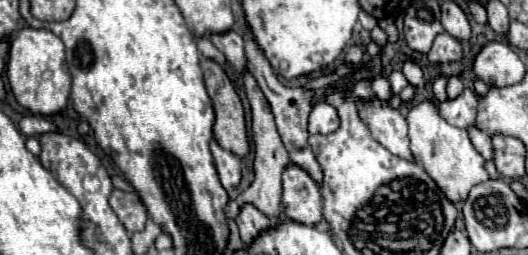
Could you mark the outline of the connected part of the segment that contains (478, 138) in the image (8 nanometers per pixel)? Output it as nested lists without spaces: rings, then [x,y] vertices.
[[[475,123],[467,127],[469,131],[469,137],[471,137],[471,143],[473,147],[485,157],[485,159],[493,159],[493,145],[491,145],[491,137],[487,131],[481,131]]]

